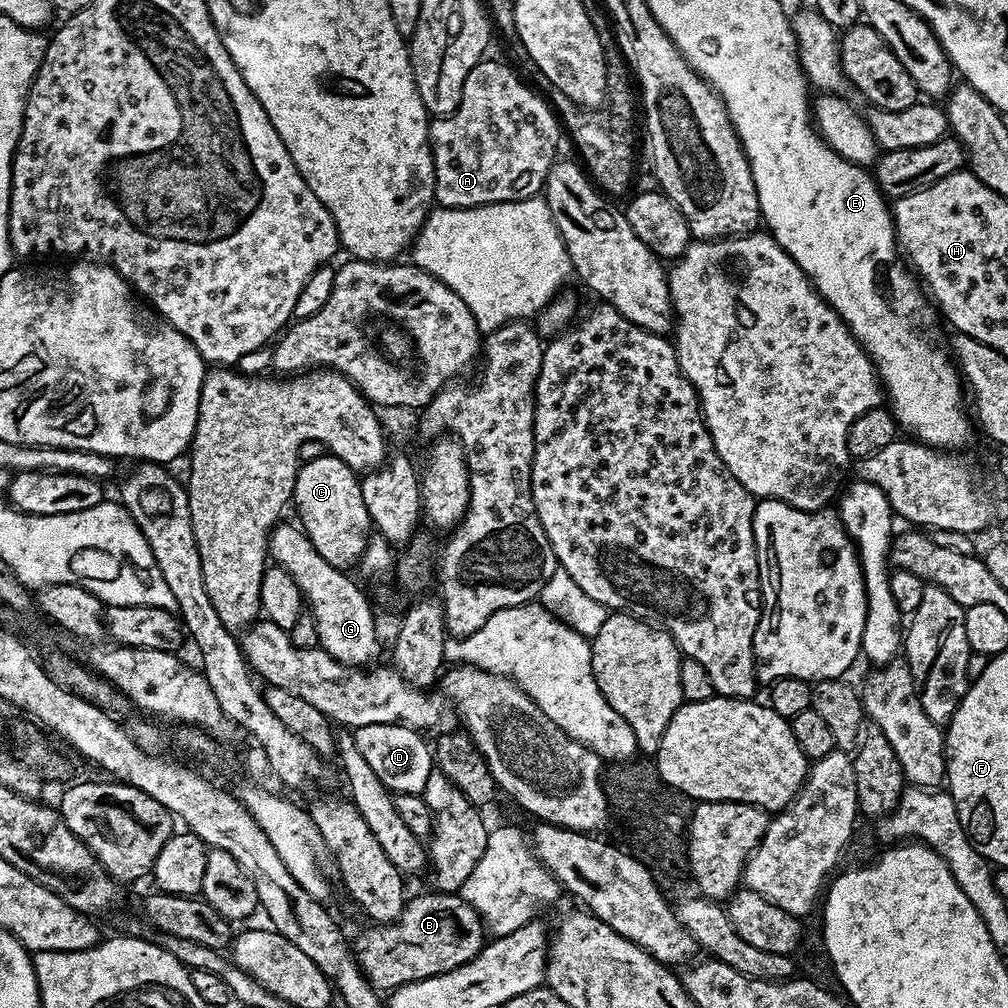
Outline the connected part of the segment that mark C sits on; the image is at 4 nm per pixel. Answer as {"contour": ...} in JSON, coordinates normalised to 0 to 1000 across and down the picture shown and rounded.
{"contour":[[[331,451],[299,459],[294,470],[292,505],[298,511],[297,523],[308,534],[312,546],[338,565],[352,564],[361,553],[367,531],[367,517],[354,469]]]}

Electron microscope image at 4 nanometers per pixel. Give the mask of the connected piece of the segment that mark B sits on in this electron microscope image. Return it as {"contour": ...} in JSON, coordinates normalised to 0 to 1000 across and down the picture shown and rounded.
{"contour":[[[428,883],[422,889],[404,894],[399,907],[387,917],[365,919],[351,935],[351,949],[363,971],[377,986],[412,972],[442,966],[469,950],[480,941],[482,918],[476,908],[460,894],[459,889],[447,885]]]}

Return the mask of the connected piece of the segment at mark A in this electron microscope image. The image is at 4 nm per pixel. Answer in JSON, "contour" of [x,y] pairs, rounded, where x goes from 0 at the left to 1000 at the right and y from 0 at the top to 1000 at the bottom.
{"contour":[[[481,58],[466,69],[451,111],[428,120],[425,137],[433,166],[432,201],[438,206],[473,206],[479,202],[521,198],[539,191],[548,164],[554,158],[556,123],[547,105],[530,88],[523,87],[512,76],[510,68],[503,67],[496,60]]]}

